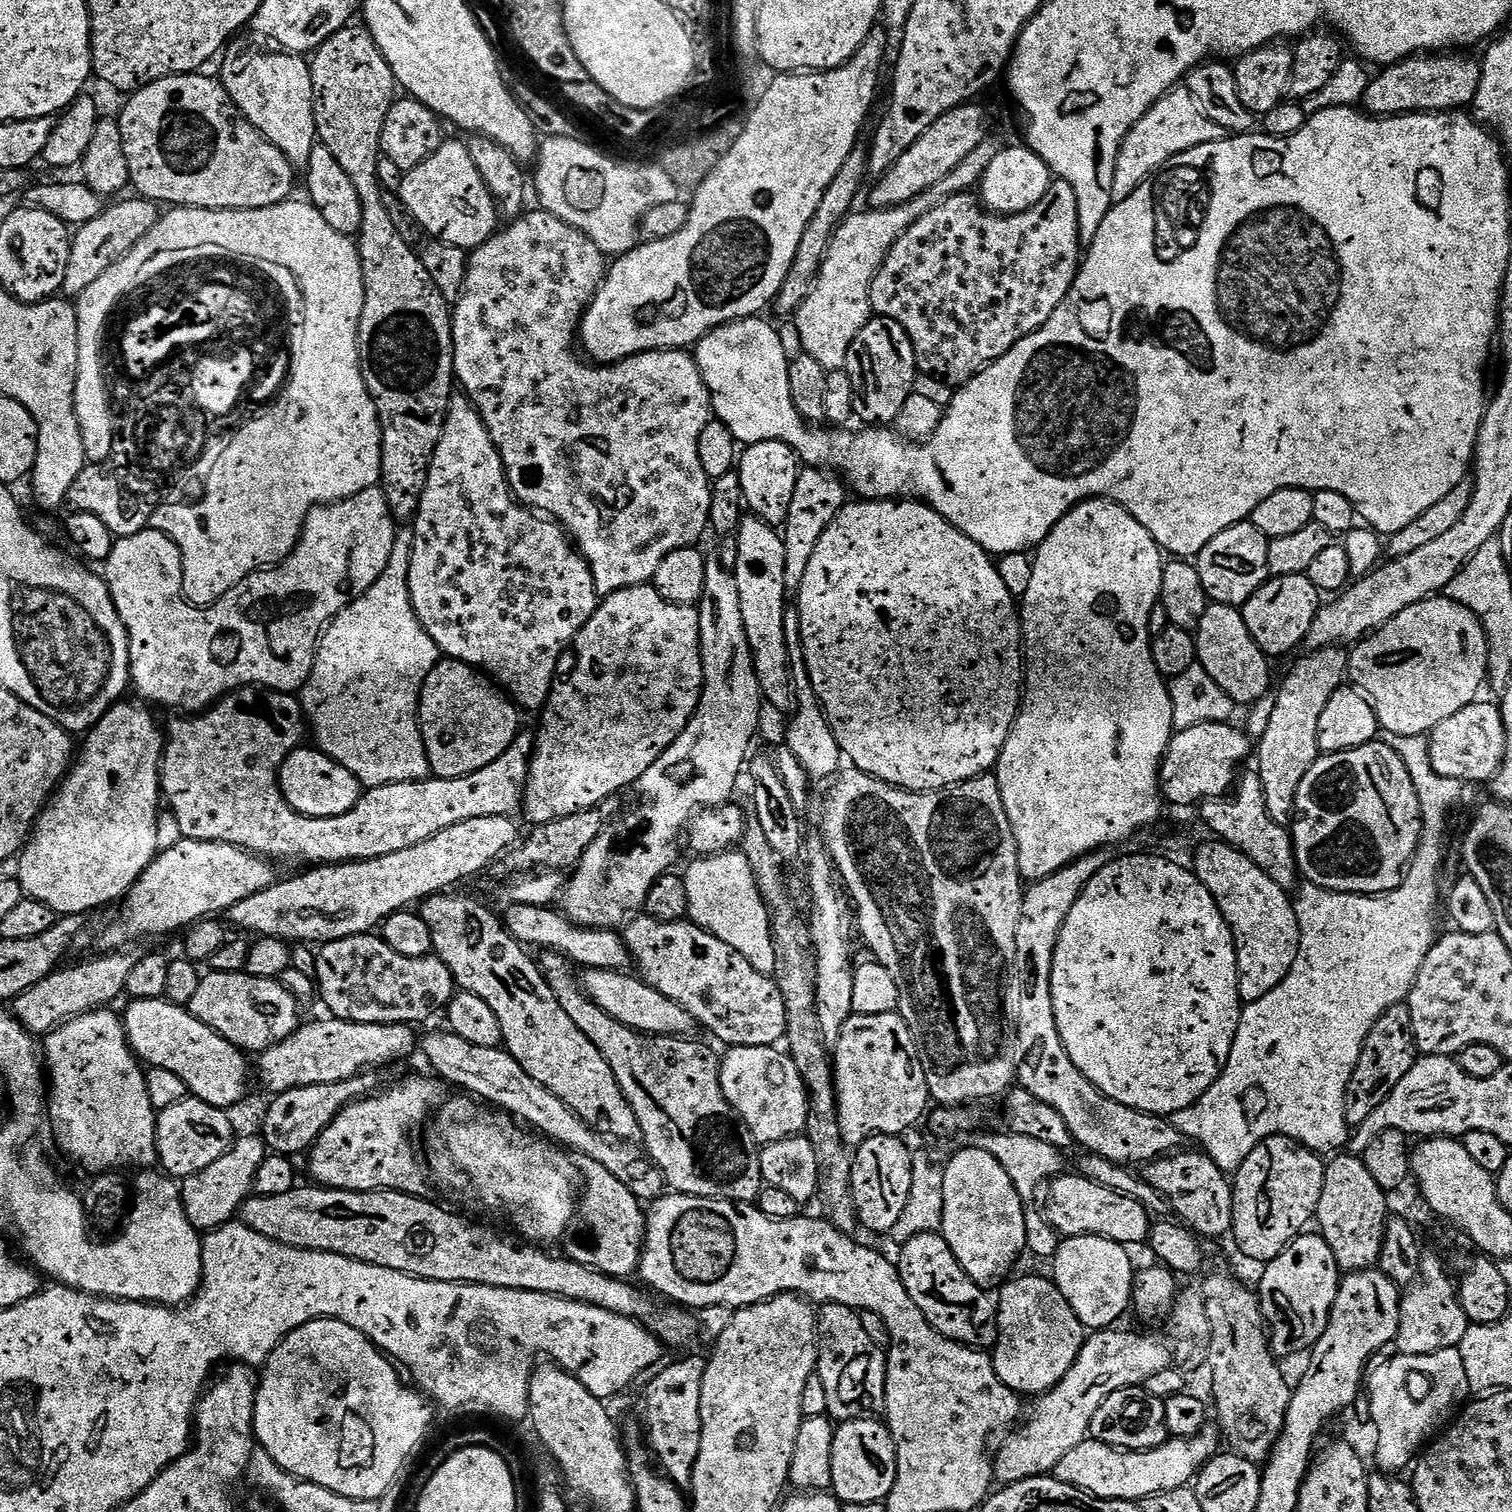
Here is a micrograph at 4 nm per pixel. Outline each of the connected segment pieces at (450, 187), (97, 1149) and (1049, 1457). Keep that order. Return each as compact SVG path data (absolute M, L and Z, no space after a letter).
M445 139L426 162L405 172L398 195L404 209L414 214L425 233L443 244L471 250L482 246L498 231L496 199L486 190L486 182L482 182L482 174L478 174L478 166L474 166L463 139Z
M97 1008L94 1012L87 1012L81 1016L75 1016L73 1020L66 1021L62 1026L58 1026L49 1032L42 1040L42 1060L46 1065L46 1080L50 1085L50 1099L46 1104L46 1120L52 1123L52 1132L56 1135L56 1144L68 1156L73 1156L82 1167L88 1172L95 1174L108 1174L113 1170L124 1170L120 1168L136 1168L135 1170L148 1170L157 1163L158 1155L156 1152L156 1118L158 1109L154 1107L150 1100L150 1090L147 1086L147 1075L142 1067L141 1061L133 1051L131 1044L128 1042L128 1035L124 1029L123 1019L116 1016L108 1008Z
M1115 1327L1093 1331L1085 1339L1066 1378L1035 1401L1036 1417L1003 1437L1004 1445L997 1450L996 1456L994 1452L994 1476L1001 1485L1051 1473L1074 1446L1089 1439L1090 1422L1098 1406L1102 1406L1114 1390L1147 1385L1154 1374L1162 1374L1173 1367L1172 1352L1158 1337L1116 1331Z

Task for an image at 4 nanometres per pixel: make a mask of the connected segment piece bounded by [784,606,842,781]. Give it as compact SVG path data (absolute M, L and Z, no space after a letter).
M789 606L784 612L784 621L786 622L786 650L790 658L794 693L794 711L791 713L792 721L788 724L786 747L792 751L794 758L798 758L798 762L806 770L809 778L813 781L828 779L831 781L841 771L842 753L832 729L832 721L824 713L824 707L820 705L818 694L810 682L810 670L806 666L806 654L800 629L799 607Z

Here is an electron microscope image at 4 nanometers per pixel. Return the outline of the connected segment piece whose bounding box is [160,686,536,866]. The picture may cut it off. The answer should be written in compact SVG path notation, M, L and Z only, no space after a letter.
M259 686L237 688L221 696L211 708L183 718L185 720L170 721L168 728L166 724L166 743L160 765L162 796L178 818L183 839L217 840L257 853L272 862L301 860L304 866L382 858L386 854L398 854L398 850L410 850L410 846L418 846L418 842L426 842L426 838L442 834L442 830L450 830L450 826L458 826L458 822L470 822L470 818L512 816L515 808L517 811L523 805L524 787L532 755L536 753L536 732L524 730L490 766L482 766L482 770L474 770L474 774L453 780L427 778L369 788L354 810L334 818L310 818L295 812L280 789L280 767L284 759L305 743L306 717L295 695Z

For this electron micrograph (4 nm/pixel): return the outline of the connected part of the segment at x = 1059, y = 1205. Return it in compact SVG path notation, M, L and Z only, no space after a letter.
M1061 1174L1047 1185L1048 1205L1042 1212L1061 1237L1101 1236L1125 1246L1143 1245L1150 1231L1150 1214L1132 1196L1106 1190L1098 1182L1090 1182L1079 1174Z

